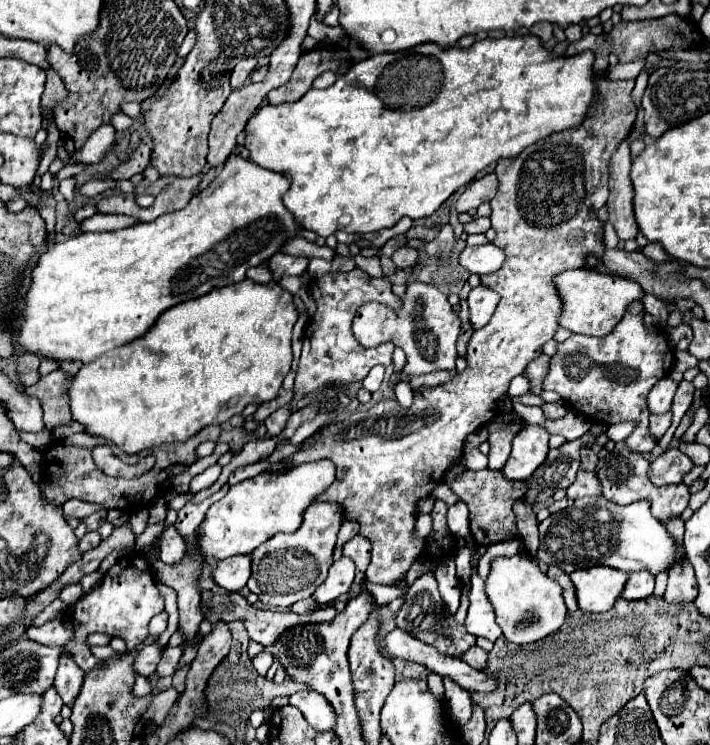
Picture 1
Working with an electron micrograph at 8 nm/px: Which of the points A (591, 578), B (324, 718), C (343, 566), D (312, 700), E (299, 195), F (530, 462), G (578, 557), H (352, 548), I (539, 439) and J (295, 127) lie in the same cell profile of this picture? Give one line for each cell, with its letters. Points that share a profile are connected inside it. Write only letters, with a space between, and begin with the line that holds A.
A
B D
C
E J
F I
G
H

